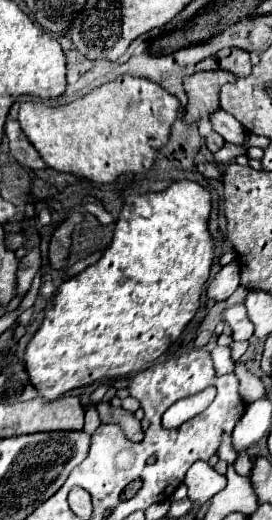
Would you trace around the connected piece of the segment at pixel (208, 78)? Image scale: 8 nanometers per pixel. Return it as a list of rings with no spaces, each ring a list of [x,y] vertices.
[[[202,71],[184,79],[184,89],[188,93],[188,107],[184,115],[184,123],[192,125],[202,117],[208,117],[220,109],[220,87],[226,83],[234,83],[236,77],[226,71]]]

